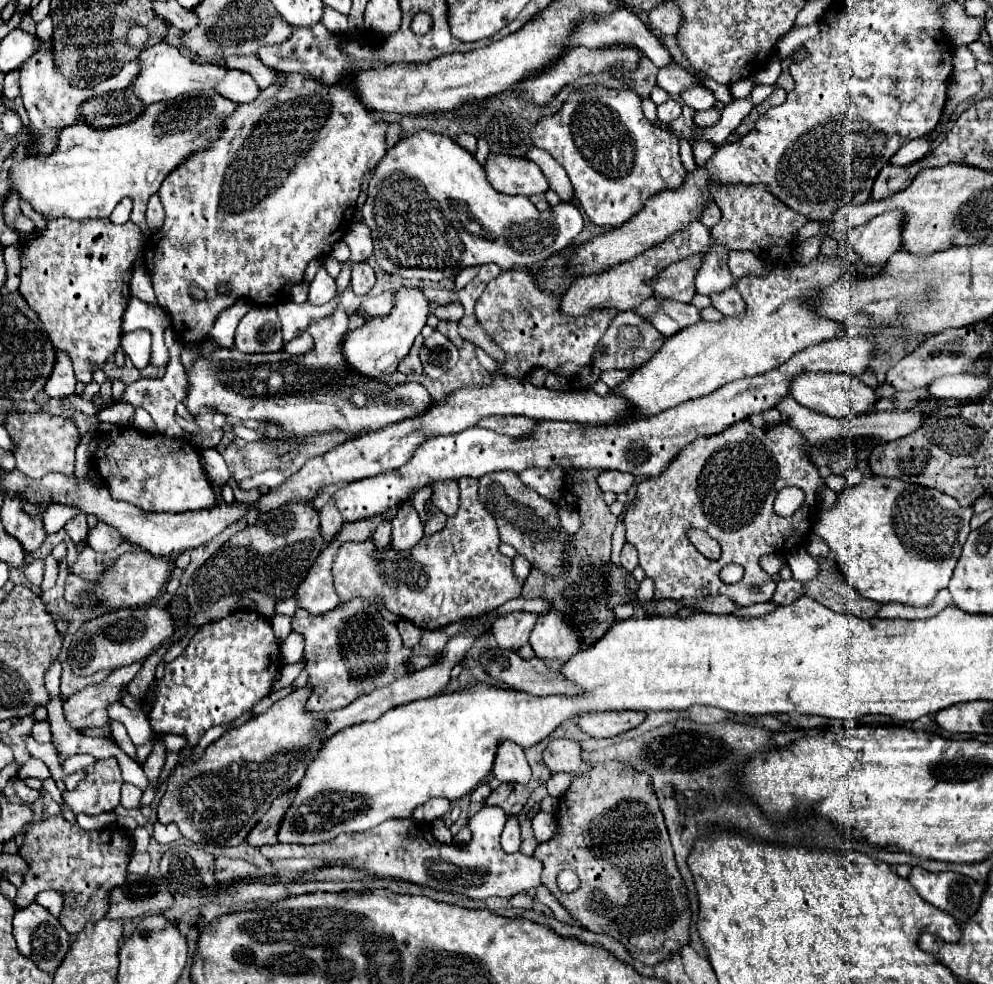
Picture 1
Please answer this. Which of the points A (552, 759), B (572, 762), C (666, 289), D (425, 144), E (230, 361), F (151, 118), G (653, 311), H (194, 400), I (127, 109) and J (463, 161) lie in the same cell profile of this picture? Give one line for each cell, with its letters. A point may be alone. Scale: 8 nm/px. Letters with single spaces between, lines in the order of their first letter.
A B
C
D J
E H
F
G
I

